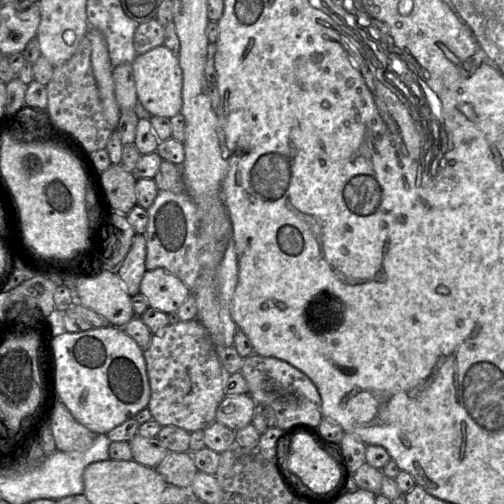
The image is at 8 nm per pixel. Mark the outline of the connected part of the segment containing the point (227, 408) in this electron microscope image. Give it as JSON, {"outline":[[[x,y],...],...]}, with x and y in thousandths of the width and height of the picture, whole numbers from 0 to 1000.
{"outline":[[[494,780],[448,784],[429,815],[429,835],[462,855],[500,839],[510,800]]]}

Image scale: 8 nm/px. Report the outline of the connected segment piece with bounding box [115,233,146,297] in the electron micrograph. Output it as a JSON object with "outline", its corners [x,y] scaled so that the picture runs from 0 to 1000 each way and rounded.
{"outline":[[[270,462],[256,500],[228,536],[260,589],[278,581],[278,563],[290,540],[288,516],[290,474],[286,464]]]}

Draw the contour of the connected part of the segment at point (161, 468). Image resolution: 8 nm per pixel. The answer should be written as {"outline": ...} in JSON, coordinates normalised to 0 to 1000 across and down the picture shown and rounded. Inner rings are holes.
{"outline":[[[333,897],[308,929],[333,962],[377,966],[393,937],[379,897]]]}

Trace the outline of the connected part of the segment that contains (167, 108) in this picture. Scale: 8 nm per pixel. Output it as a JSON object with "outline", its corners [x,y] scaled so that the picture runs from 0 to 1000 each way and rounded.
{"outline":[[[323,87],[272,109],[262,131],[274,200],[300,230],[341,234],[357,224],[363,151],[351,107]]]}

